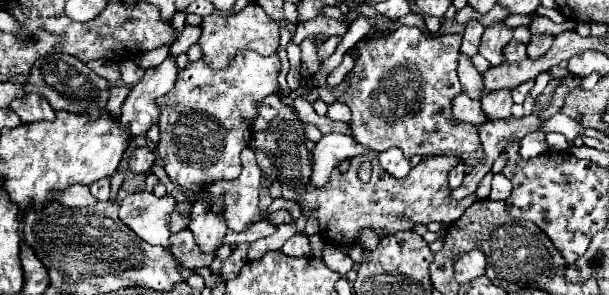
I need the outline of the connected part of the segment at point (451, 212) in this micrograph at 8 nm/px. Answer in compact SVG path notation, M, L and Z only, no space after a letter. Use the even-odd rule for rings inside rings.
M365 152L361 156L355 156L349 160L349 170L341 174L337 168L333 168L329 182L321 188L313 186L311 182L305 184L305 196L301 196L301 212L311 218L317 216L319 230L323 238L327 240L331 232L351 232L355 236L355 242L365 230L373 230L383 236L391 236L393 232L405 232L411 230L417 224L427 222L445 222L453 224L463 212L475 201L476 195L456 201L447 193L449 170L453 164L457 164L457 156L433 156L423 158L405 178L393 178L379 166L379 158L375 152ZM369 160L373 164L373 174L367 184L363 184L357 178L357 168L361 162Z

